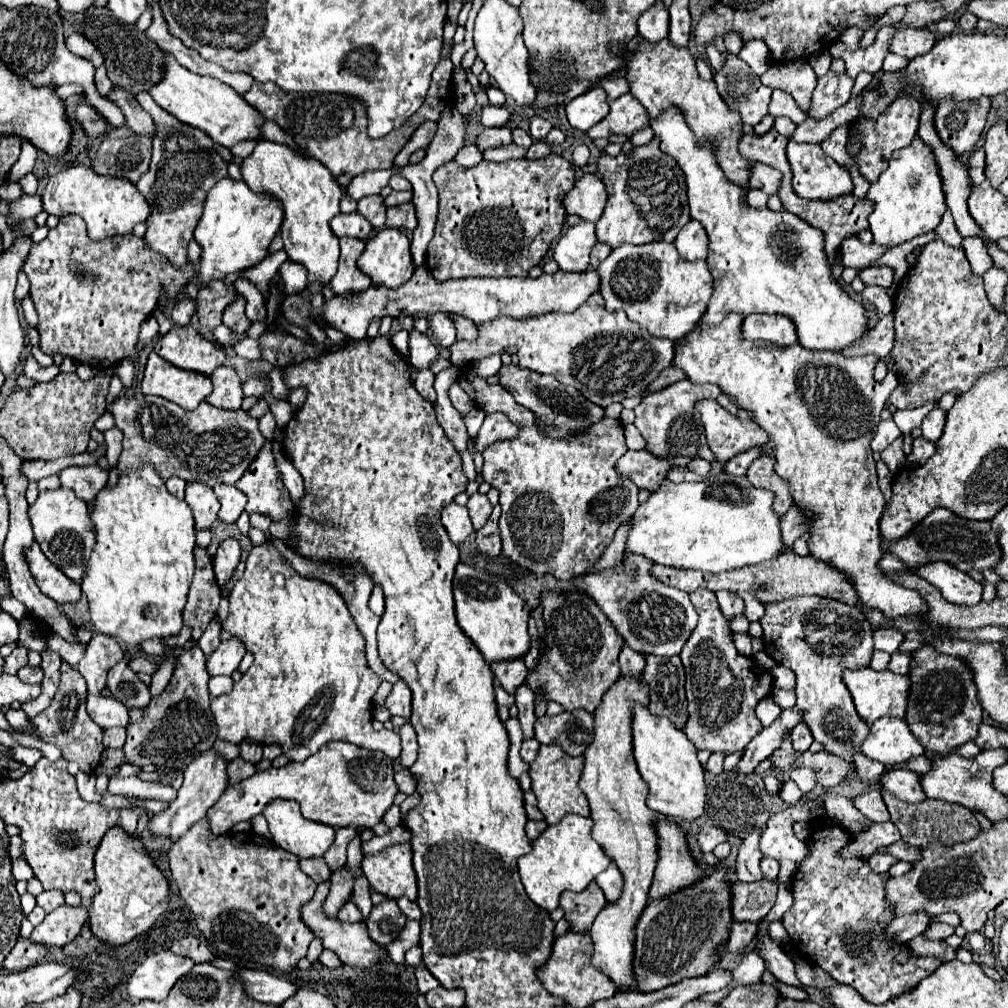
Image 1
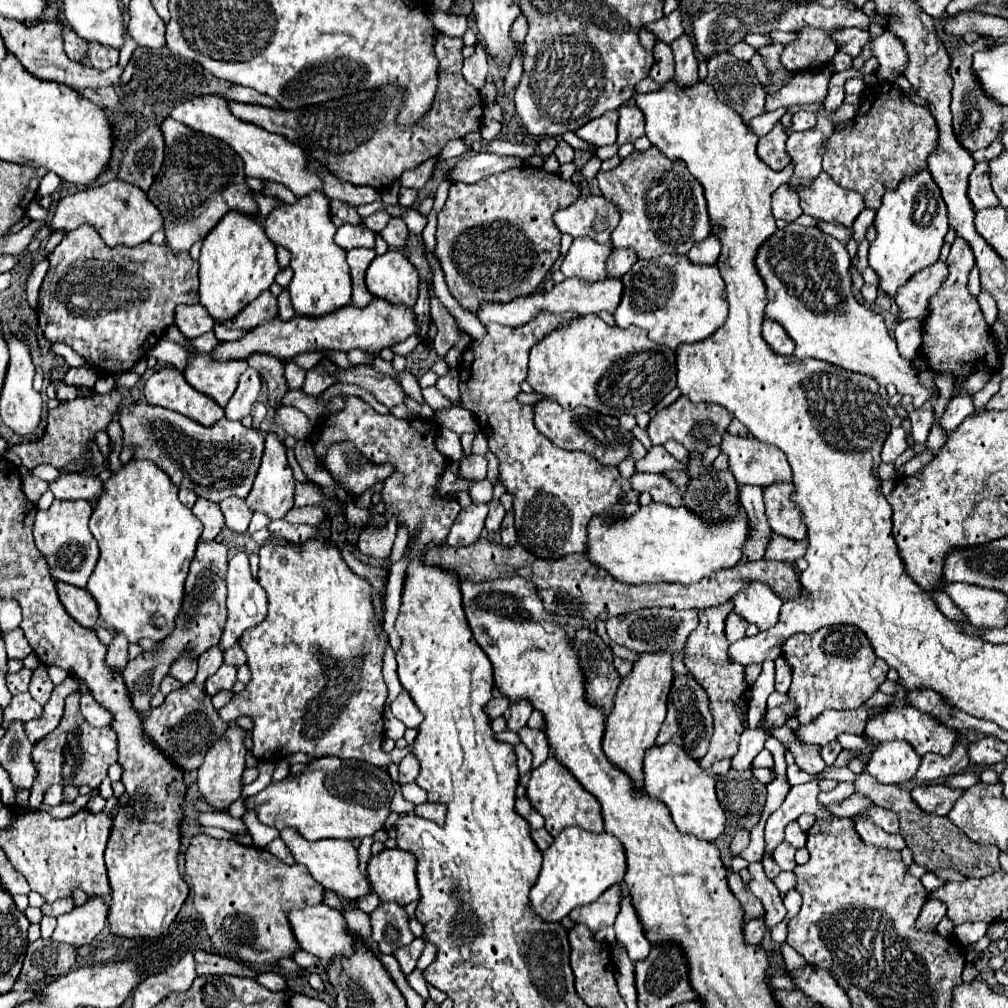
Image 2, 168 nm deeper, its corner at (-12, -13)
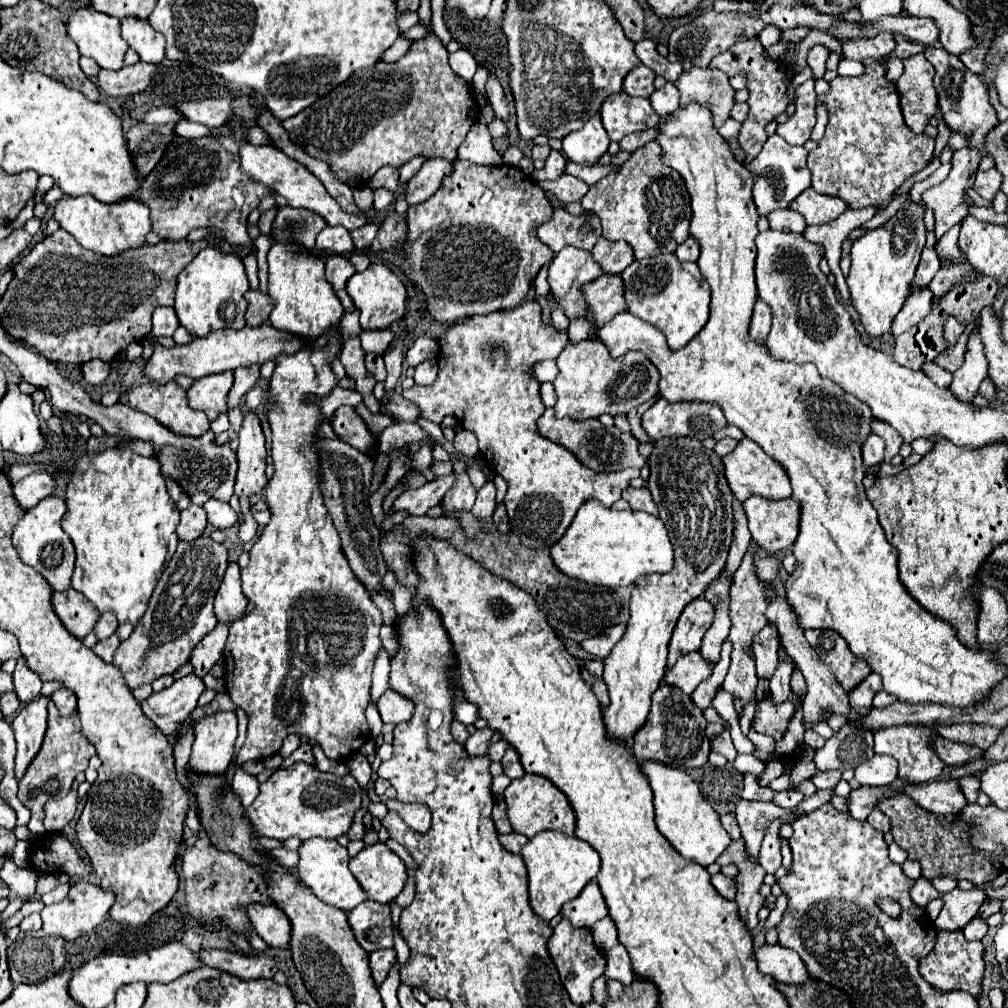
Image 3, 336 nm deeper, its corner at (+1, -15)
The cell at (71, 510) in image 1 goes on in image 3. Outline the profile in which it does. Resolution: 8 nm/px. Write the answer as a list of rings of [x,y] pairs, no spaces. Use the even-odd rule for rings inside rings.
[[[48,496],[40,500],[40,504],[36,504],[34,508],[26,510],[26,514],[14,526],[14,534],[12,534],[14,548],[20,554],[22,562],[38,570],[54,590],[70,588],[70,578],[72,578],[74,560],[76,560],[72,540],[60,526],[64,512],[66,512],[64,500],[58,496]]]

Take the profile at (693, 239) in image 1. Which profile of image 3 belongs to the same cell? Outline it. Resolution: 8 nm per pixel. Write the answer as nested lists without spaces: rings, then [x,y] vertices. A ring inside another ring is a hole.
[[[688,236],[688,240],[684,240],[684,244],[680,244],[680,248],[676,250],[676,256],[682,260],[682,262],[696,262],[698,256],[700,256],[700,248],[698,248],[698,242]]]

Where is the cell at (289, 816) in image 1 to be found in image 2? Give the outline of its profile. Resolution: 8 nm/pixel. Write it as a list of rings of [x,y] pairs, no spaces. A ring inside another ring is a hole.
[[[281,830],[281,840],[287,844],[289,852],[293,854],[297,864],[307,866],[309,874],[327,890],[333,890],[345,898],[361,898],[369,894],[369,880],[365,876],[361,876],[359,868],[357,868],[357,850],[353,848],[353,844],[349,840],[315,840],[309,842],[305,838],[301,838],[301,834],[297,834],[297,830]]]

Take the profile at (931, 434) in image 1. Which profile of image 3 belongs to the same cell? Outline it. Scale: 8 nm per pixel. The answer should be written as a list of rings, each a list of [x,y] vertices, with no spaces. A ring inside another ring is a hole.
[[[972,334],[966,344],[964,364],[954,372],[954,380],[950,390],[960,400],[972,402],[974,394],[978,392],[980,382],[988,376],[988,360],[984,360],[984,346],[980,344],[980,334]]]

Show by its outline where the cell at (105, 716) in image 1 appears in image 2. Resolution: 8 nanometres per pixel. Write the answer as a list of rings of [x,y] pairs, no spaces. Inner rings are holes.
[[[91,694],[81,696],[81,712],[83,712],[85,720],[91,726],[95,726],[95,728],[111,728],[113,714],[109,714],[109,710],[103,710],[103,706]]]

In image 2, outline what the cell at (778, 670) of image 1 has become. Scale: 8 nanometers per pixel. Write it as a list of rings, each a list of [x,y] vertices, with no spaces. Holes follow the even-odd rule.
[[[777,658],[775,660],[775,690],[781,694],[787,694],[791,686],[791,670],[789,664],[785,662],[785,658]]]

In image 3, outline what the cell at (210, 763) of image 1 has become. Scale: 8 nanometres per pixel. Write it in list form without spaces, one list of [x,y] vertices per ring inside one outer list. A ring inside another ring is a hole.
[[[216,712],[204,716],[194,730],[196,738],[192,744],[190,768],[198,774],[224,774],[234,754],[238,732],[236,714]]]

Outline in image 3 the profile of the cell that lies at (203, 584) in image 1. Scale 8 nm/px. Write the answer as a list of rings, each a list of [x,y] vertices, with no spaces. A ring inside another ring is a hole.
[[[202,534],[194,542],[180,542],[178,550],[164,568],[140,624],[132,636],[120,642],[114,652],[114,666],[122,672],[130,690],[138,684],[152,684],[156,678],[174,674],[174,670],[190,660],[194,646],[216,626],[212,600],[220,580],[228,568],[228,548]]]

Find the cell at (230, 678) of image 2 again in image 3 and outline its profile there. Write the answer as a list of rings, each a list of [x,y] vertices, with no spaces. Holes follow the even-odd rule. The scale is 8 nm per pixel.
[[[190,674],[176,680],[170,688],[150,694],[146,700],[140,702],[140,706],[142,706],[144,716],[152,720],[152,724],[168,740],[172,740],[178,726],[196,708],[196,702],[202,690],[204,690],[202,680],[196,674]]]

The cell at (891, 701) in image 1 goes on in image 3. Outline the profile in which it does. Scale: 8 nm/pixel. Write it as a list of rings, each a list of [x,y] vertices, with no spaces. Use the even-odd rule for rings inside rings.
[[[892,726],[884,730],[876,730],[874,732],[874,752],[886,754],[898,760],[898,778],[900,780],[906,780],[908,784],[932,782],[942,774],[942,768],[944,768],[944,762],[938,760],[932,746],[928,744],[932,736],[936,736],[936,732],[930,728],[922,728],[922,726]]]

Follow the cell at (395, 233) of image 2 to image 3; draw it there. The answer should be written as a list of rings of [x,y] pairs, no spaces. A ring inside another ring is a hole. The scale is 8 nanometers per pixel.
[[[368,222],[364,224],[362,228],[356,228],[356,230],[350,230],[350,236],[352,236],[352,242],[358,250],[364,250],[364,248],[370,248],[372,246],[372,240],[378,232],[378,224],[374,222]]]

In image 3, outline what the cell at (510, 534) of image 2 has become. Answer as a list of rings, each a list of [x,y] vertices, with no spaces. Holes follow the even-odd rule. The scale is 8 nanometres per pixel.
[[[502,502],[496,506],[492,520],[494,520],[496,530],[500,530],[500,532],[508,532],[508,530],[510,530],[510,526],[508,526],[508,516],[506,516],[506,508],[504,508]]]

